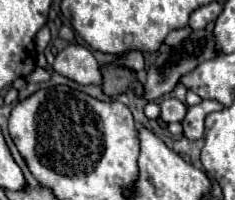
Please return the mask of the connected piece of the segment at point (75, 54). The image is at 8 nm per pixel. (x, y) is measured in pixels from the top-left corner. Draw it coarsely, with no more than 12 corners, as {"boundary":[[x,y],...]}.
{"boundary":[[67,44],[53,72],[101,84],[99,64],[81,44]]}

